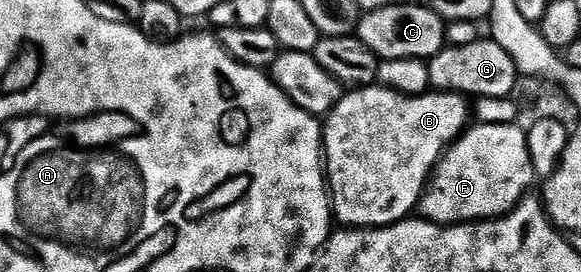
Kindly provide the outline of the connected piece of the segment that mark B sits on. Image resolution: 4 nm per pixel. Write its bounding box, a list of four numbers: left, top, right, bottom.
[346,91,470,229]

